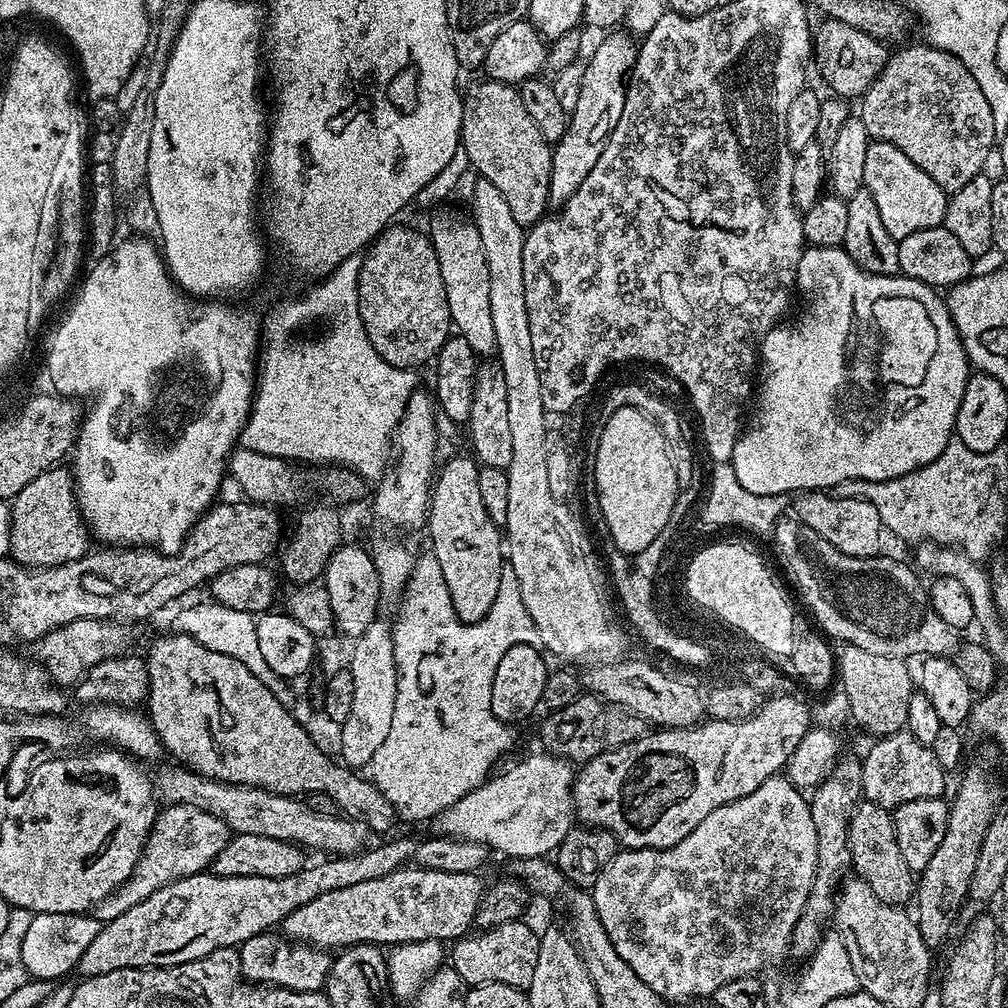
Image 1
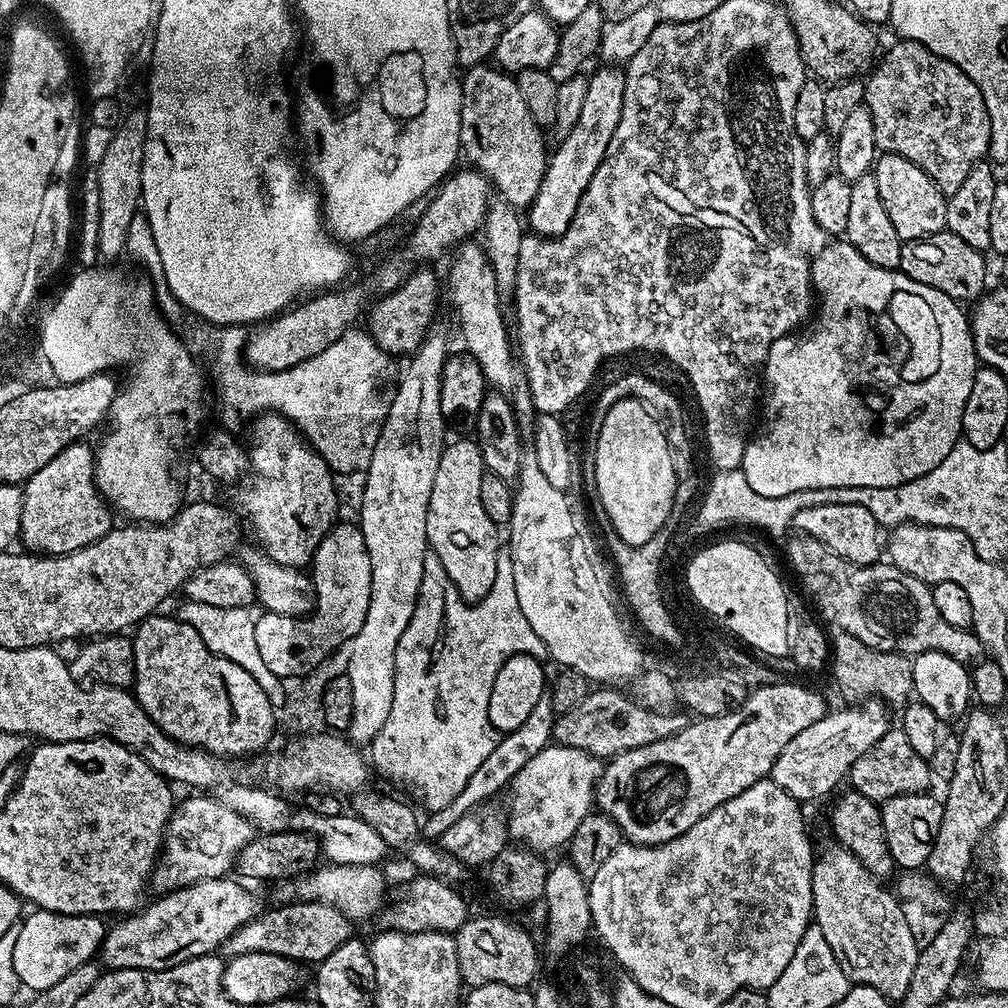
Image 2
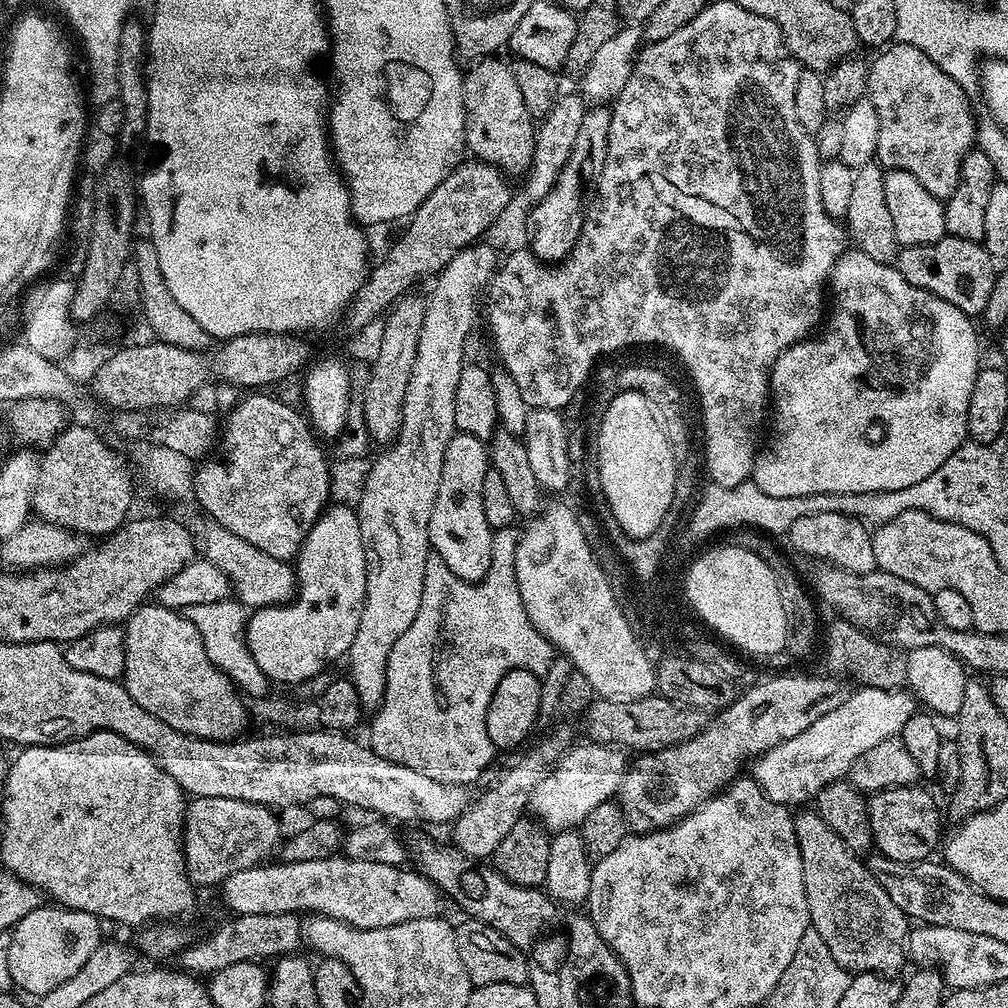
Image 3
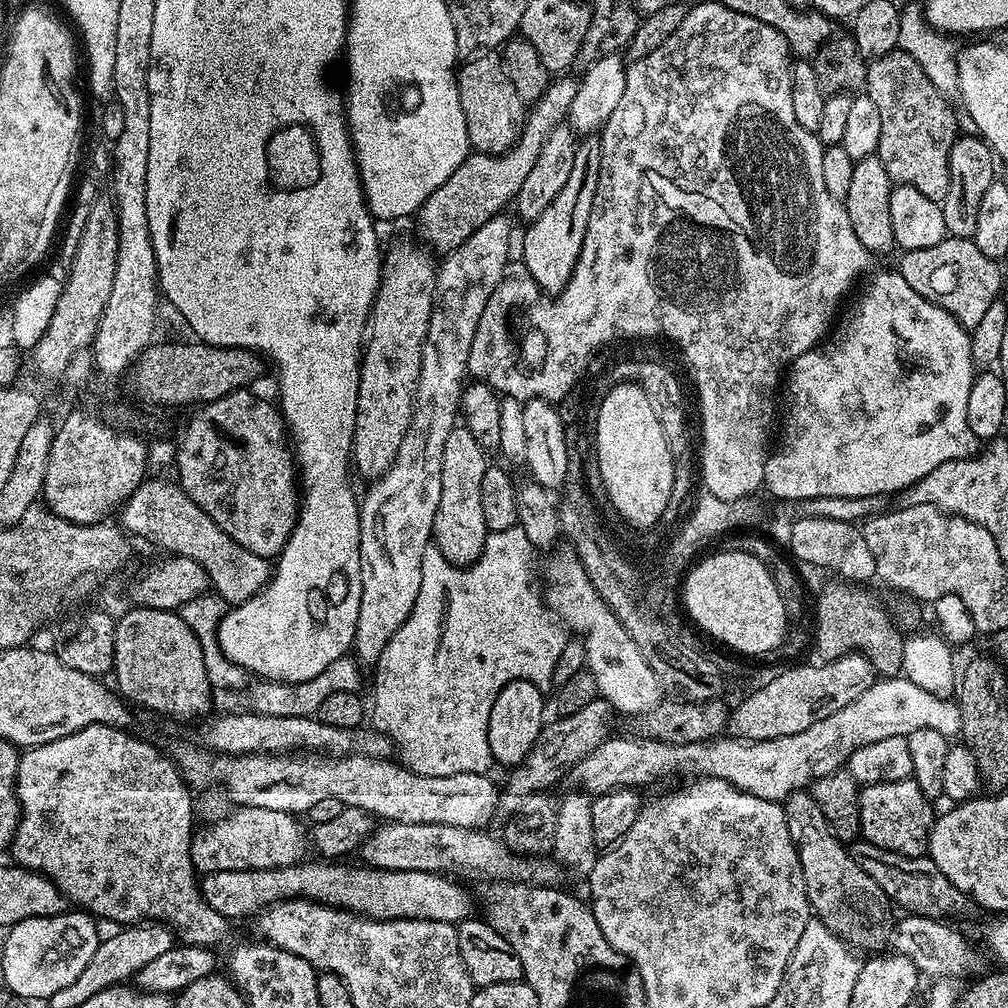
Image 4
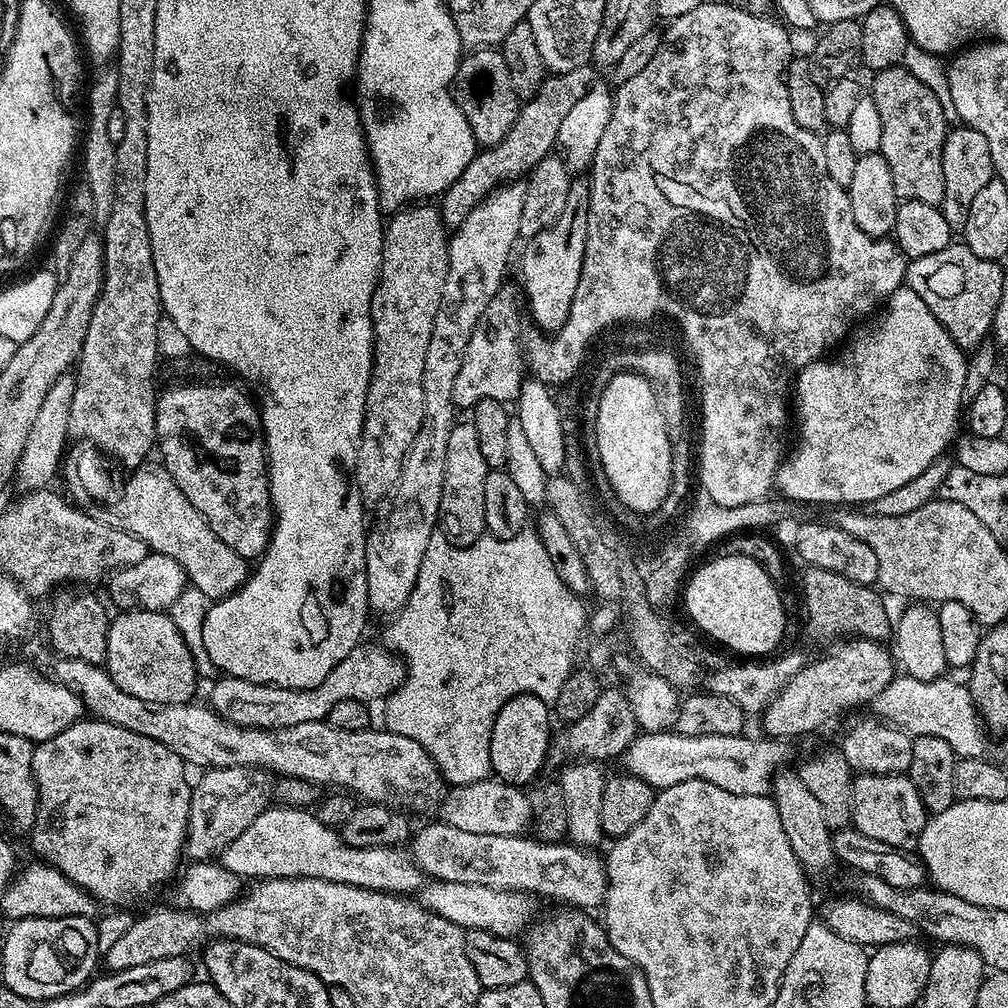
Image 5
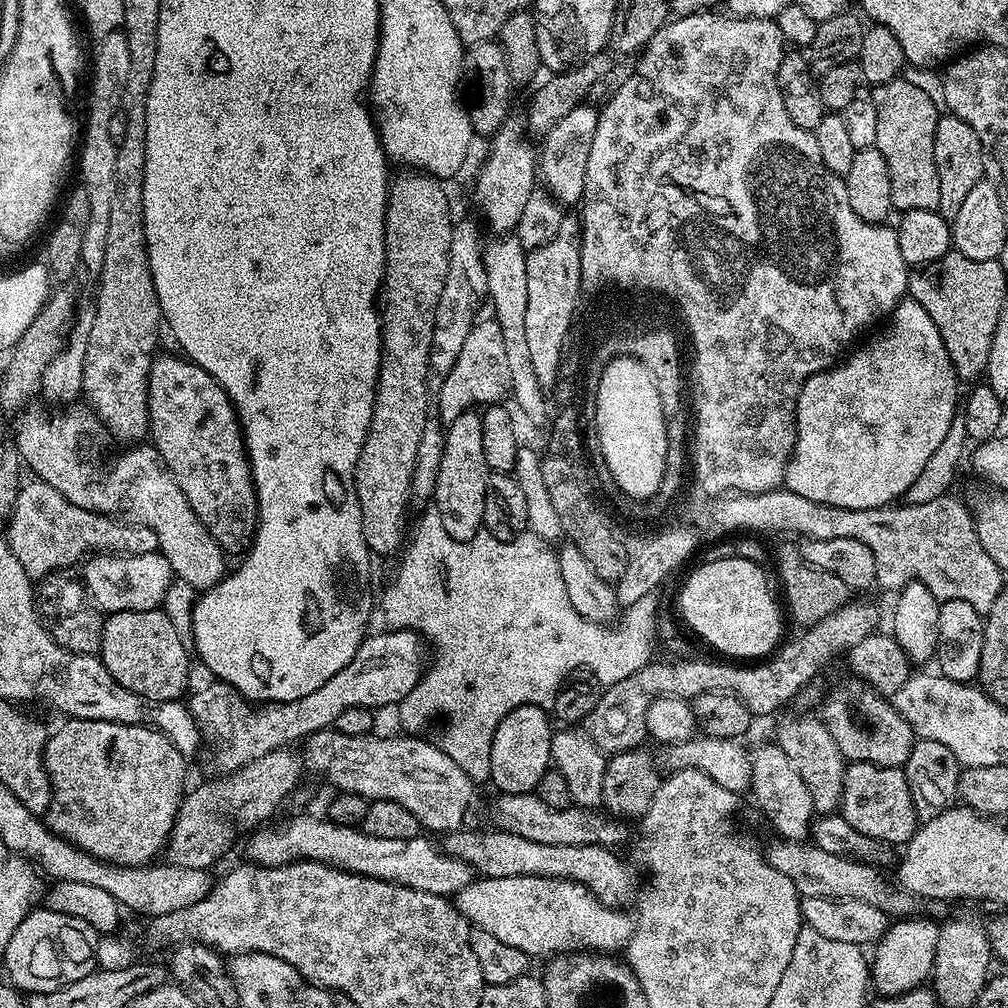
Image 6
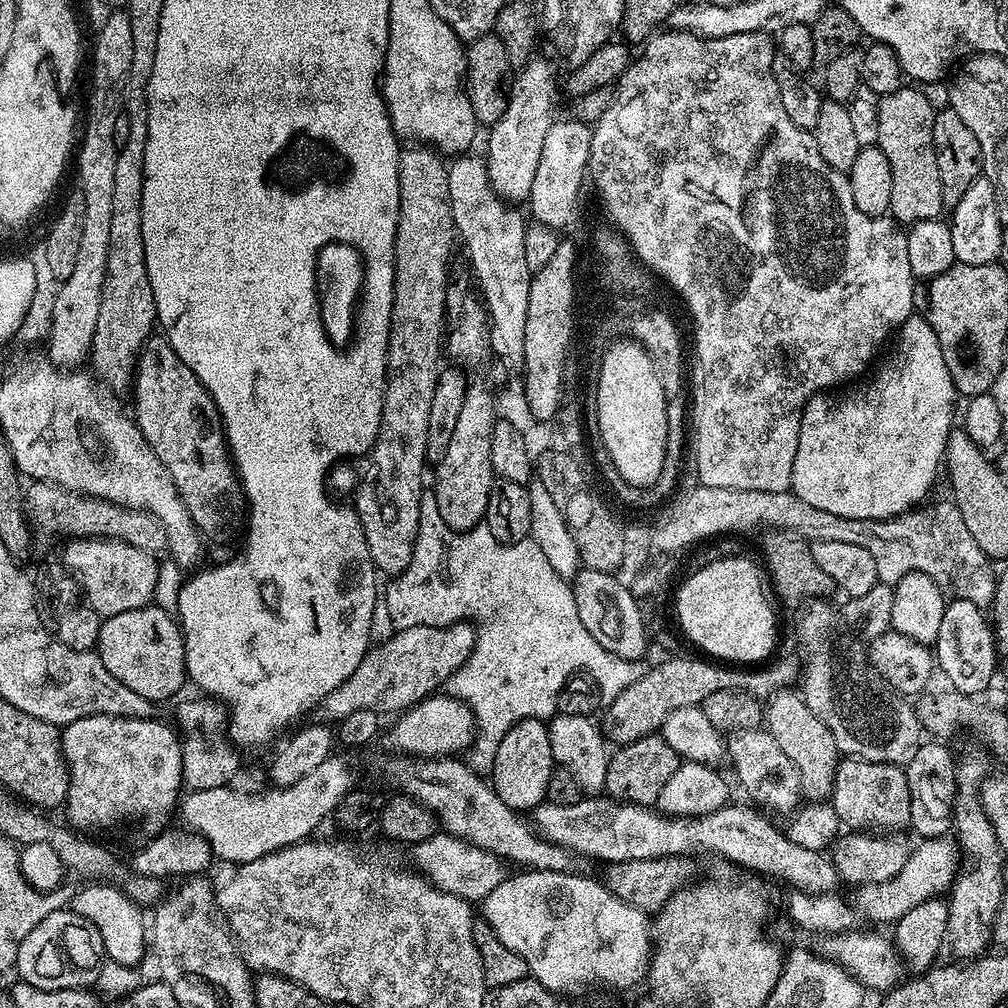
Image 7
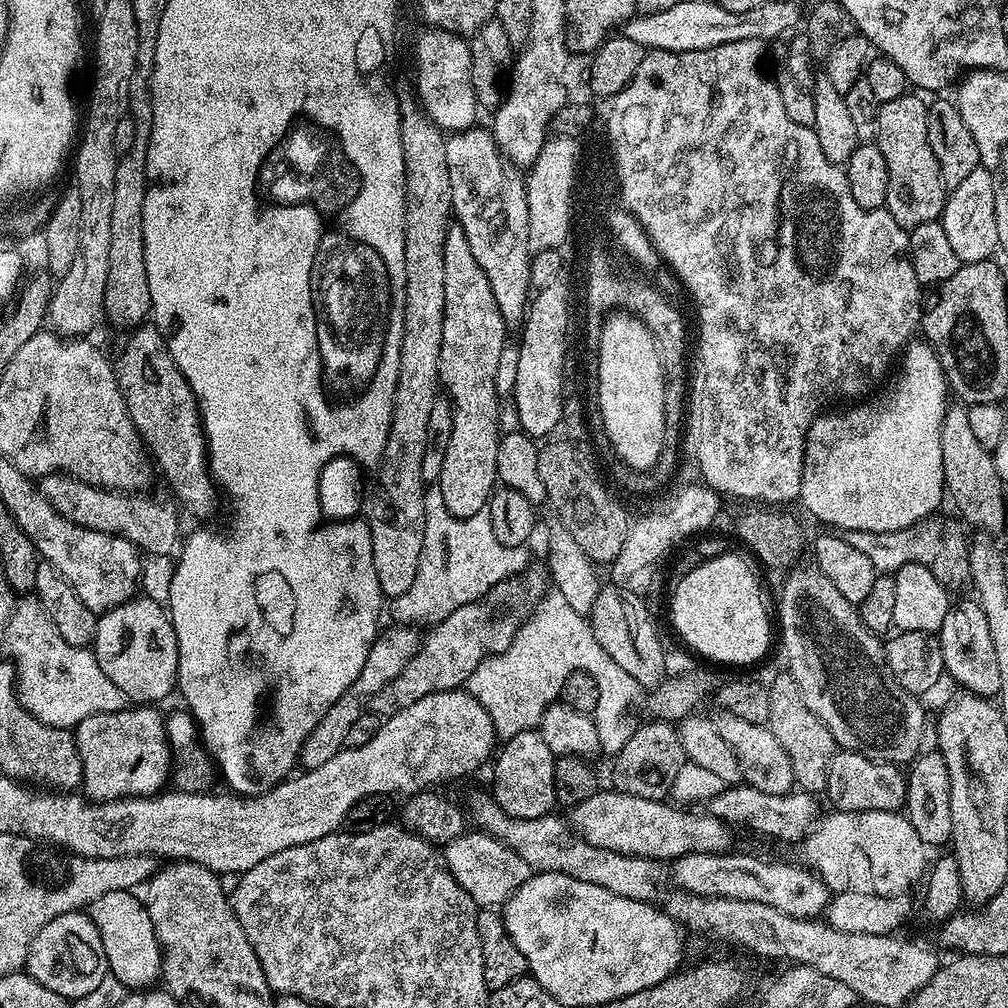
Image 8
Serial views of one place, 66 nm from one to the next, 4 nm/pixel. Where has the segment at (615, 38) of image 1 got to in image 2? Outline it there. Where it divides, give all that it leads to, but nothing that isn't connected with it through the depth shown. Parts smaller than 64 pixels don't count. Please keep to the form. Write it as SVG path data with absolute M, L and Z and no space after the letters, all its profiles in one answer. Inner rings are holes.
M600 66L596 73L588 76L586 99L582 101L578 122L574 122L574 130L570 130L570 134L559 141L557 150L549 155L538 198L534 198L526 210L527 227L535 235L555 238L566 234L574 210L578 210L578 202L582 202L582 194L586 194L586 186L590 186L590 178L594 178L594 170L598 170L606 146L610 146L610 138L614 138L614 130L618 130L618 118L622 118L624 78L625 73L616 66Z

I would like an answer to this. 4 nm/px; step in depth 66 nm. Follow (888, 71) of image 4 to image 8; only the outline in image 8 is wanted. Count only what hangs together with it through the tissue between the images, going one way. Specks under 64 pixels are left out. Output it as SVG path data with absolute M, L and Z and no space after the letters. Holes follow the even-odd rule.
M905 94L881 103L876 110L875 144L886 158L886 202L884 207L906 230L922 226L931 220L940 220L944 214L946 189L938 170L938 158L930 150L930 138L926 130L928 104L920 94Z

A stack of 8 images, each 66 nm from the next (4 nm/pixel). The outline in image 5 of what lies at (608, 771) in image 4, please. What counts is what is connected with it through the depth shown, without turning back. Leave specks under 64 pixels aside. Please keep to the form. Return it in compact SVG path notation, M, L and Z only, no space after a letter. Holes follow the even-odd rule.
M897 674L893 676L890 686L886 686L886 690L882 690L882 694L872 700L871 711L876 711L881 721L887 722L891 727L900 728L913 738L933 736L942 738L942 742L950 742L950 750L954 750L957 757L984 756L989 737L980 713L974 706L972 695L968 692L968 685L946 679L923 681ZM675 730L640 732L635 742L623 752L623 771L629 776L642 778L642 782L646 782L653 790L678 786L678 782L686 782L687 780L701 780L702 782L710 782L714 786L722 786L722 790L730 790L730 794L766 796L769 795L774 777L787 765L784 764L788 760L788 748L784 745L787 743L780 738L755 740L754 737L748 735L684 736Z

